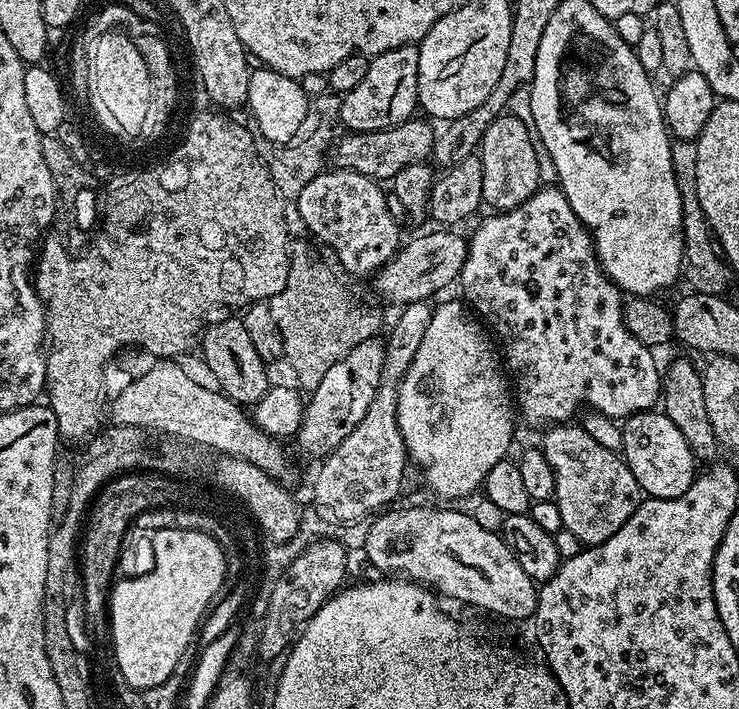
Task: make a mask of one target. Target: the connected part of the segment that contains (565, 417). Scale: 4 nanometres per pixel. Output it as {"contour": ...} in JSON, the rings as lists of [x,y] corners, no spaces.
{"contour":[[[541,187],[536,193],[526,201],[520,208],[512,208],[509,212],[496,212],[488,214],[484,221],[473,230],[472,236],[468,240],[468,253],[466,262],[460,271],[458,288],[464,291],[463,299],[467,307],[489,329],[496,331],[496,336],[500,339],[500,344],[504,347],[502,360],[506,365],[507,375],[510,377],[511,387],[514,389],[514,404],[520,412],[532,424],[544,424],[543,426],[555,426],[573,419],[572,415],[579,410],[580,404],[589,404],[593,413],[600,413],[608,416],[609,419],[620,422],[625,418],[634,416],[639,412],[647,412],[657,407],[661,399],[662,372],[656,369],[656,364],[652,361],[653,349],[643,344],[638,338],[632,336],[630,330],[624,325],[622,303],[622,293],[615,284],[608,278],[600,278],[604,270],[600,267],[600,261],[596,259],[596,254],[592,246],[592,233],[584,227],[584,223],[574,214],[570,202],[565,198],[559,187]]]}

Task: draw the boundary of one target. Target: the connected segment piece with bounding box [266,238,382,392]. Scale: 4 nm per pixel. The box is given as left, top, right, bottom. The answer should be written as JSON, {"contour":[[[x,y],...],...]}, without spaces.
{"contour":[[[303,239],[289,241],[287,254],[291,259],[286,286],[271,297],[266,308],[276,324],[282,348],[299,386],[305,392],[318,388],[323,375],[360,342],[373,340],[380,333],[381,316],[352,304],[332,280],[329,268],[313,254]]]}

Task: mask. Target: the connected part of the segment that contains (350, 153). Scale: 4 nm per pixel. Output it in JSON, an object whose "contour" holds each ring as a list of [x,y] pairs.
{"contour":[[[409,118],[386,130],[377,132],[348,132],[339,137],[334,148],[335,167],[340,170],[357,172],[377,182],[391,182],[398,170],[406,166],[427,161],[432,155],[432,143],[436,137],[433,125],[427,119]]]}

